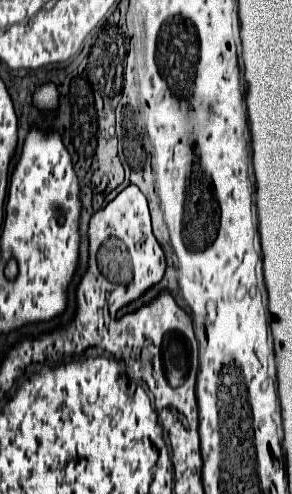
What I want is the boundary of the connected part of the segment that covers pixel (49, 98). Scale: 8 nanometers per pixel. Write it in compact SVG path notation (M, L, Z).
M44 84L34 92L34 104L40 110L54 110L58 106L58 92L54 84Z

